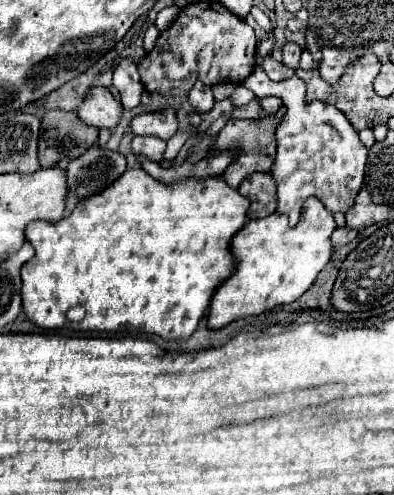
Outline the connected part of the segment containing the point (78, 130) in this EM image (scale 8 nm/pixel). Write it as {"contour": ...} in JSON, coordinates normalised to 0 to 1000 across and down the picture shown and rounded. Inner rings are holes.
{"contour":[[[127,222],[107,238],[96,323],[107,339],[132,339],[168,319],[203,315],[249,283],[249,259],[213,251],[198,230]]]}

